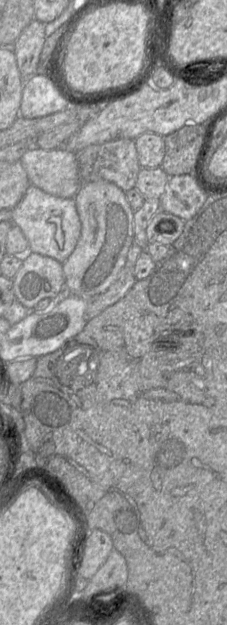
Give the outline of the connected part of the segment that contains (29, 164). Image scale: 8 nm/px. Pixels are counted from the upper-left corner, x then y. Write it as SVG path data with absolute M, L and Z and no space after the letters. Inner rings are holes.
M32 146L19 161L30 184L50 195L74 199L81 187L76 153L64 147L44 150Z

